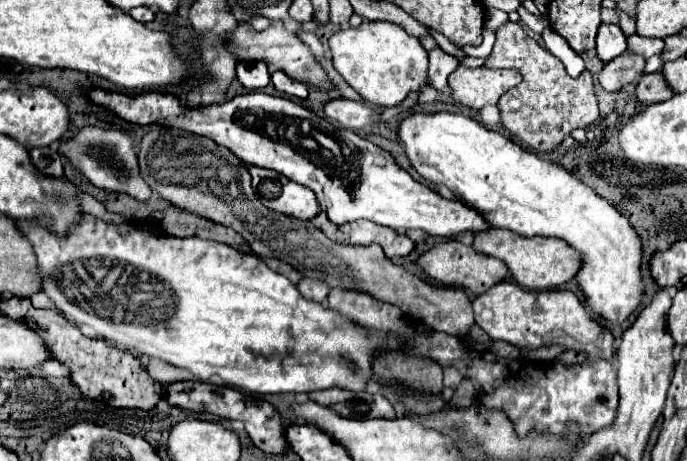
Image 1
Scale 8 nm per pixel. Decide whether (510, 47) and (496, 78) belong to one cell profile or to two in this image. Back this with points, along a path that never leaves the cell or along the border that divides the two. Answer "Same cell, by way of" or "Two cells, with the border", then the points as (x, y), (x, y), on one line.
Two cells, with the border (484, 66), (518, 69), (522, 73), (523, 82), (517, 85), (517, 87), (509, 89), (500, 98), (498, 106)

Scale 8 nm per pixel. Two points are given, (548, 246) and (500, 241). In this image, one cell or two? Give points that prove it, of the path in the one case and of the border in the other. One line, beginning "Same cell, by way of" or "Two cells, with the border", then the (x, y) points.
Same cell, by way of (524, 245)

